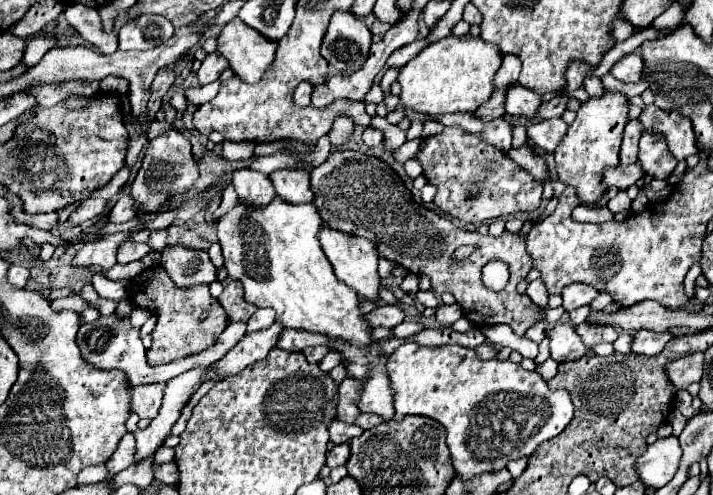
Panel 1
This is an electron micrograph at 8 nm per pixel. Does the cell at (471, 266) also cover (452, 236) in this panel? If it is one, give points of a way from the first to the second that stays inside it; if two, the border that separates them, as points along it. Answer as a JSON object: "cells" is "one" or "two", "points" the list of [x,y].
{"cells":"one","points":[[449,261]]}

